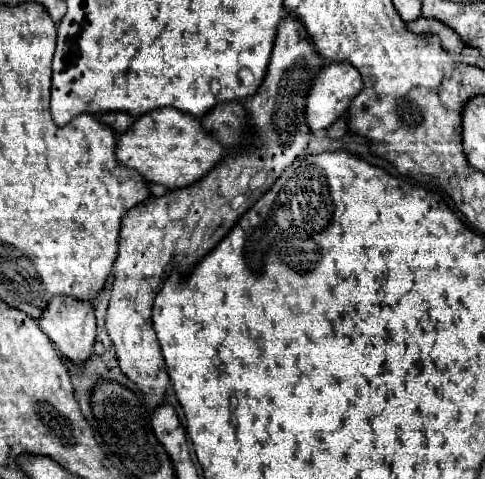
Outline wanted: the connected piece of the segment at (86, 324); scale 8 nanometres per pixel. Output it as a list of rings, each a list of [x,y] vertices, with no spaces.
[[[56,296],[42,314],[42,318],[38,320],[38,326],[42,328],[42,332],[48,334],[48,338],[56,344],[56,348],[62,352],[66,360],[84,366],[92,356],[92,346],[96,340],[96,318],[90,302],[78,302],[74,298]]]

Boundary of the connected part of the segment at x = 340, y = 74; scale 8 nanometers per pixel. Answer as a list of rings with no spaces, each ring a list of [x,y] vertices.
[[[328,64],[318,72],[314,84],[310,86],[310,96],[306,96],[306,124],[310,124],[310,132],[326,130],[332,126],[344,112],[348,110],[352,98],[362,88],[362,76],[350,64]]]

